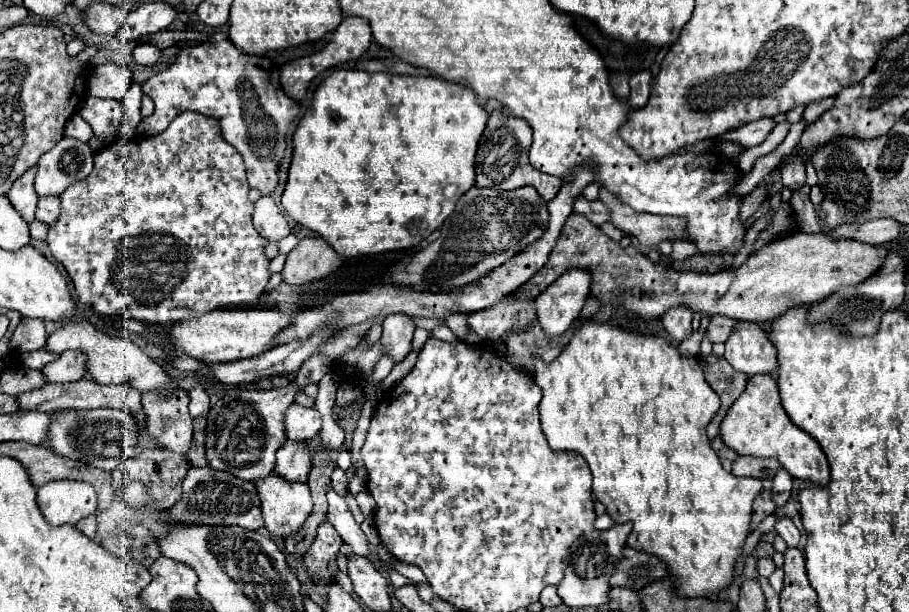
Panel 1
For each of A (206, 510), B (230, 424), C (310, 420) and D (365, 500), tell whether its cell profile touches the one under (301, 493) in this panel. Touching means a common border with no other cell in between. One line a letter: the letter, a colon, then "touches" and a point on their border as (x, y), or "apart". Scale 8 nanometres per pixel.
A: touches (259, 503)
B: touches (263, 477)
C: apart
D: apart

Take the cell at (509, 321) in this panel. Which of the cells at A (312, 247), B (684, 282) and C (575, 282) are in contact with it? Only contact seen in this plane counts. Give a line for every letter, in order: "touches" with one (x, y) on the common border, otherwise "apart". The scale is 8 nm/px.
A: apart
B: touches (524, 297)
C: touches (536, 311)

